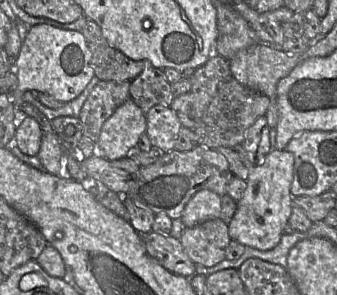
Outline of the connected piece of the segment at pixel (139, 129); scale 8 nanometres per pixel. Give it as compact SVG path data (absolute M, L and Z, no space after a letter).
M129 98L104 122L98 145L101 156L108 160L126 157L137 146L139 138L146 132L146 115Z

